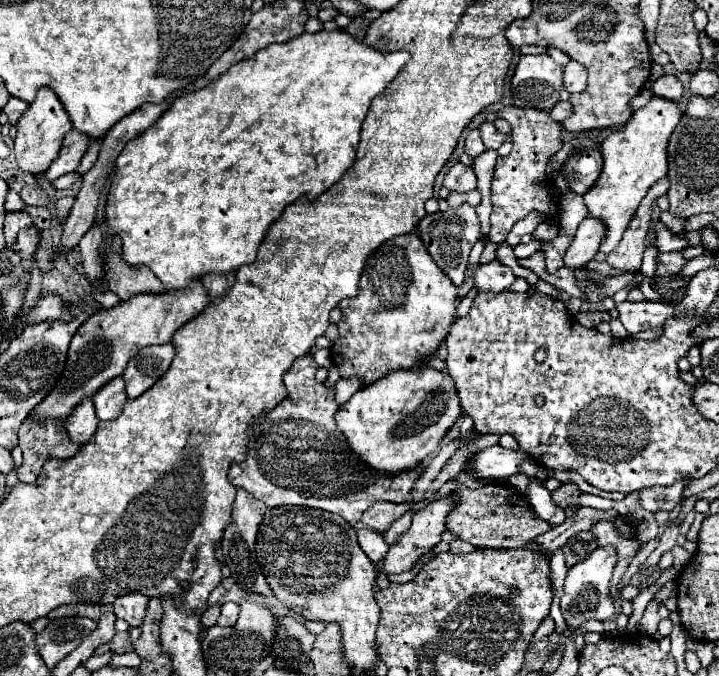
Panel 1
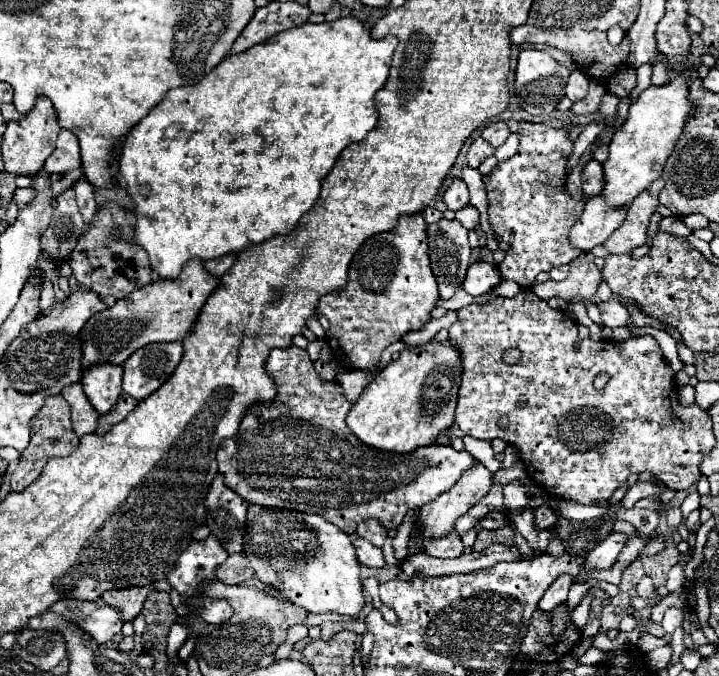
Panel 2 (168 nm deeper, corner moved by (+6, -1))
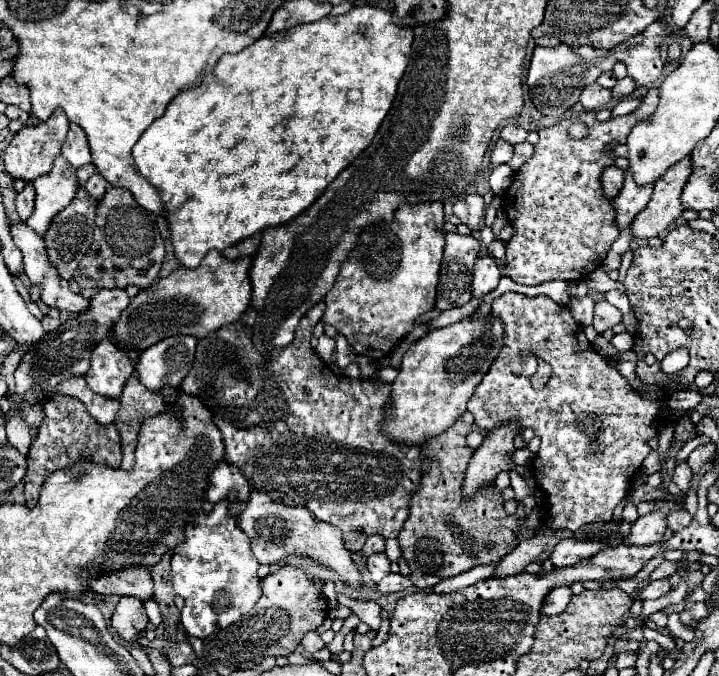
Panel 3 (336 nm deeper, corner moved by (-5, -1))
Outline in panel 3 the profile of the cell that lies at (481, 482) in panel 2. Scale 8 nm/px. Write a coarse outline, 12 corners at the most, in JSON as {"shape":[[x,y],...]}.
{"shape":[[514,418],[484,436],[464,478],[466,496],[488,486],[502,470],[522,477],[526,466],[512,463]]}

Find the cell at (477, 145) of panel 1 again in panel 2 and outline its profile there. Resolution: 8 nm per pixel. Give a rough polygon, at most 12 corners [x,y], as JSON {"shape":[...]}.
{"shape":[[475,138],[467,150],[467,164],[479,164],[495,148],[483,138]]}

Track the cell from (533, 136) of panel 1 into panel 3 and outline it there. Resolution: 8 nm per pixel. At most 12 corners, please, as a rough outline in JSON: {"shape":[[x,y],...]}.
{"shape":[[632,114],[570,140],[540,130],[504,210],[514,228],[504,274],[520,284],[580,282],[620,230],[600,174]]}

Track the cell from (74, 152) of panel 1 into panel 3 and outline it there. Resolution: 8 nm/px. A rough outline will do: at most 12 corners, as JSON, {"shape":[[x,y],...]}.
{"shape":[[70,124],[62,154],[76,168],[90,164],[90,146],[80,126]]}

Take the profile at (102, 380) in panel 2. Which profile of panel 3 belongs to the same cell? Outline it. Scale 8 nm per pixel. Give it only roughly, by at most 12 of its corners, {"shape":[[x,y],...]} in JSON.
{"shape":[[108,338],[92,350],[84,378],[118,398],[134,368]]}

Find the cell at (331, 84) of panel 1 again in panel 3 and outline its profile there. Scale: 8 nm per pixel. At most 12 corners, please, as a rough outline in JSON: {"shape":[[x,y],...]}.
{"shape":[[388,10],[262,36],[132,154],[196,268],[302,214],[412,54]]}

